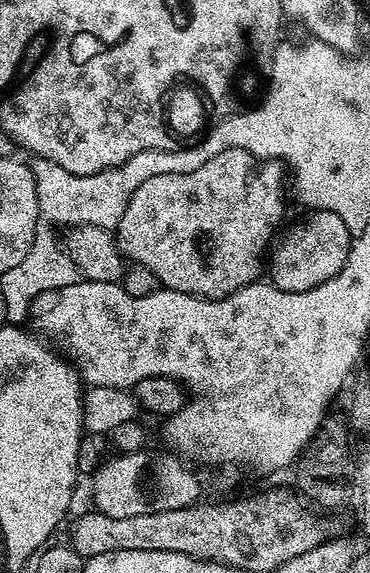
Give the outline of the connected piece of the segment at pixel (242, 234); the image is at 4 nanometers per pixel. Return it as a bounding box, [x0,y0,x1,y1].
[114,149,285,299]

